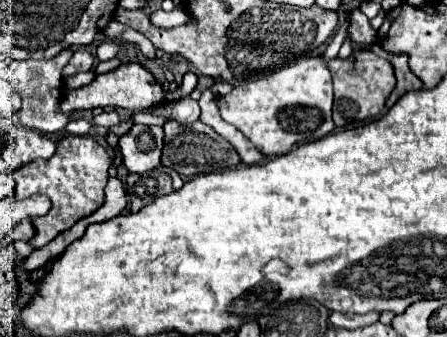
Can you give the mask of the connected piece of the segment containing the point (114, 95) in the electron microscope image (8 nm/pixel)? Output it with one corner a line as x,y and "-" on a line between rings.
121,64
113,72
95,76
95,80
89,86
83,86
77,90
67,90
67,94
61,102
61,110
71,112
71,110
83,110
83,108
113,106
113,108
133,110
133,112
145,112
149,108
165,104
165,100
167,100
165,96
167,96
167,92
163,90
161,82
157,82
157,78
153,78
153,74
147,68
143,68
141,64

